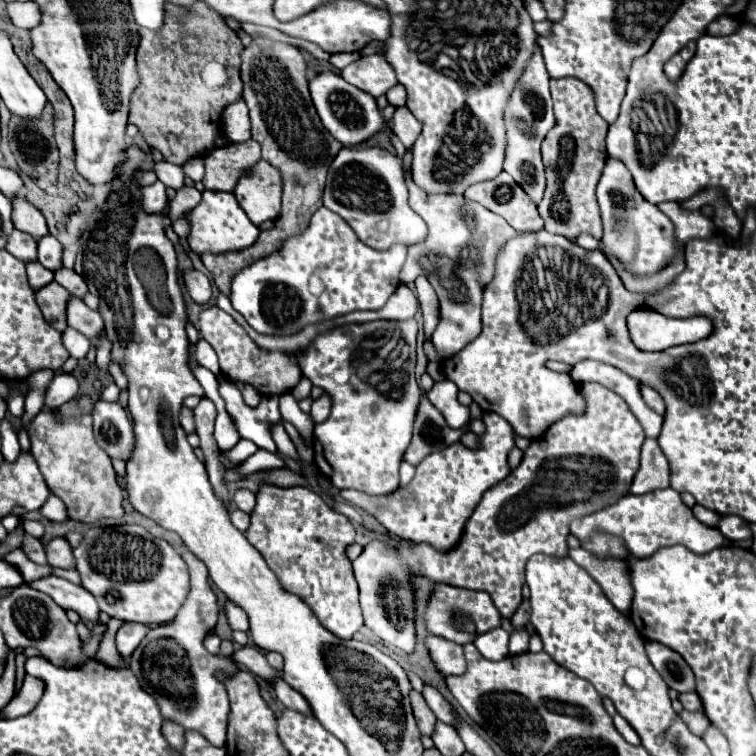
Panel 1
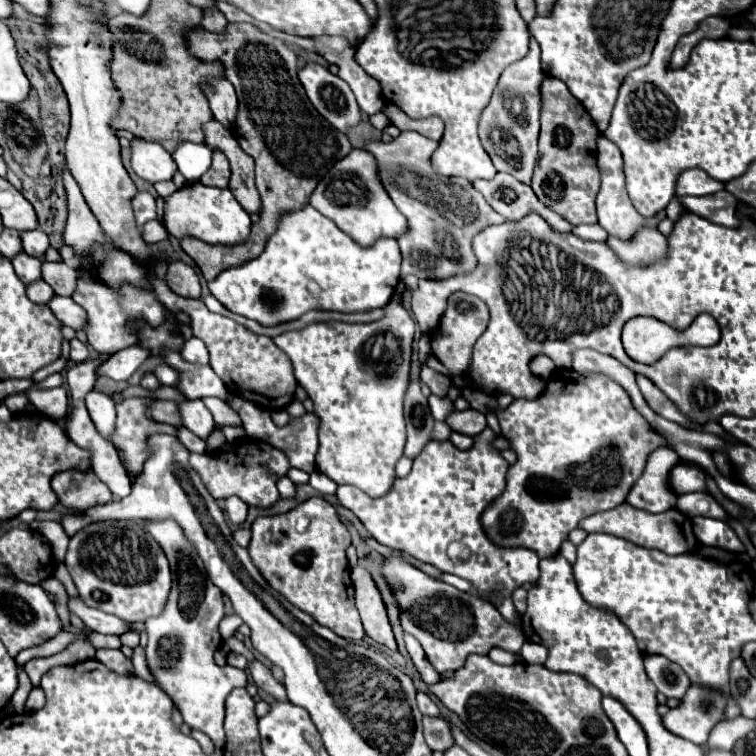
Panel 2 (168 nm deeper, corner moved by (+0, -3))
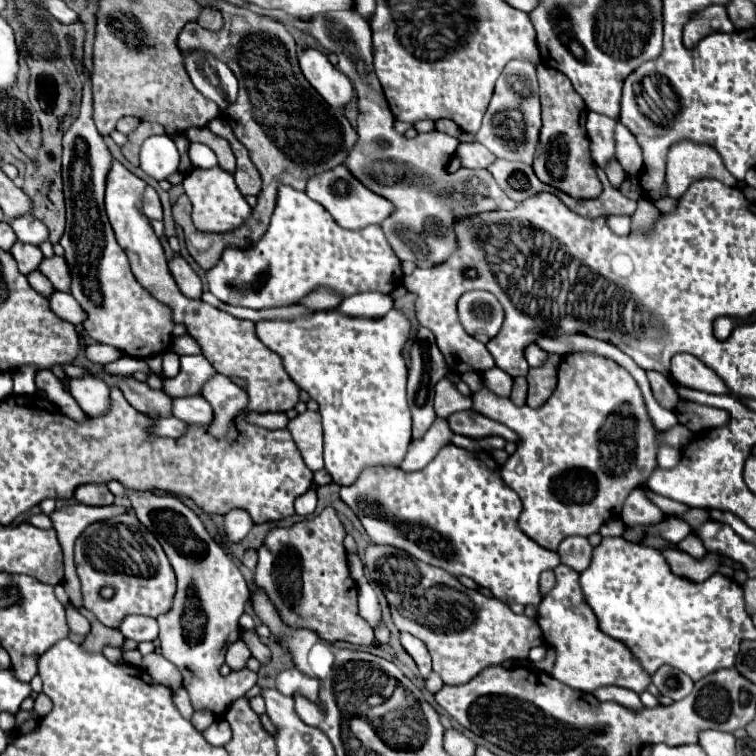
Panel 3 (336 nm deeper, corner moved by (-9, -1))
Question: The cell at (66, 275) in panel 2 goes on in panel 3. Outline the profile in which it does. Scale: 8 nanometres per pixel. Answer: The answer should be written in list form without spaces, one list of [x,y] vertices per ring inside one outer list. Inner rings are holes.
[[[63,257],[43,259],[41,265],[39,265],[39,271],[53,283],[53,287],[57,291],[69,291],[71,275],[69,275],[69,267],[67,267],[67,263],[65,263]]]

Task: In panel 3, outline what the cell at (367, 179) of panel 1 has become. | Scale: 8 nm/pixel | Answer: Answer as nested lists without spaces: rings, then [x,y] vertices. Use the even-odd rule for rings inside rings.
[[[343,165],[331,169],[331,171],[325,171],[317,177],[311,177],[307,181],[305,193],[309,195],[309,199],[321,203],[335,217],[335,221],[345,229],[363,229],[373,223],[379,225],[393,211],[393,205],[385,197],[379,197],[377,193],[363,187]]]

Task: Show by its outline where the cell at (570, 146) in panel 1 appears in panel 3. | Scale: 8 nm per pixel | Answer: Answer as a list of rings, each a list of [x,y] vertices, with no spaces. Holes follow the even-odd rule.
[[[539,65],[537,79],[541,87],[543,127],[539,133],[539,145],[533,159],[535,175],[543,183],[559,191],[565,191],[575,199],[595,199],[601,193],[601,181],[591,165],[593,159],[589,153],[589,137],[585,131],[587,107],[581,101],[581,95],[573,89],[569,77],[565,77],[557,69],[547,69],[545,65]]]

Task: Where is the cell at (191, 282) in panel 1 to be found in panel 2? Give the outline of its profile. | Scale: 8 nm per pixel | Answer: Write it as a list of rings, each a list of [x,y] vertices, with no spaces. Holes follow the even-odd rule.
[[[172,261],[168,267],[168,275],[166,275],[168,287],[182,297],[190,297],[190,299],[200,299],[200,279],[196,275],[196,271],[182,263],[182,261]]]

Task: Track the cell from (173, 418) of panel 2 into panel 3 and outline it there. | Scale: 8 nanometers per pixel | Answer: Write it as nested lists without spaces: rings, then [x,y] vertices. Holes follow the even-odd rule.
[[[123,377],[117,387],[139,413],[145,413],[149,417],[171,415],[171,397],[165,391],[155,391],[147,383],[139,383],[133,377]]]

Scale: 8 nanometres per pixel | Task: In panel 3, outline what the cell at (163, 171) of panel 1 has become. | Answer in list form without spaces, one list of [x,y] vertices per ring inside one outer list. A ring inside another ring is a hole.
[[[169,135],[145,139],[141,147],[141,169],[153,179],[161,181],[173,175],[179,167],[179,151]]]

